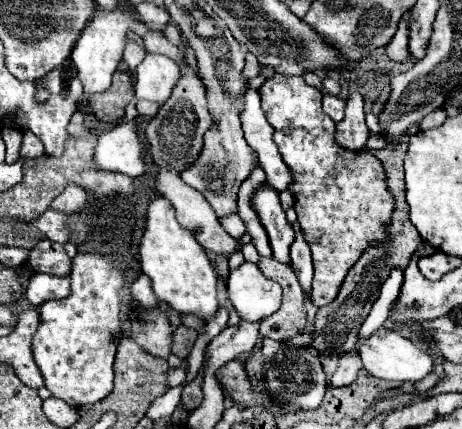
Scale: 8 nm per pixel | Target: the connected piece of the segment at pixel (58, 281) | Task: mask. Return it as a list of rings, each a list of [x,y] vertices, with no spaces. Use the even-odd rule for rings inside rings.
[[[34,274],[28,284],[28,300],[34,306],[40,306],[48,300],[66,298],[70,294],[70,278],[68,276],[48,276],[48,274]]]

